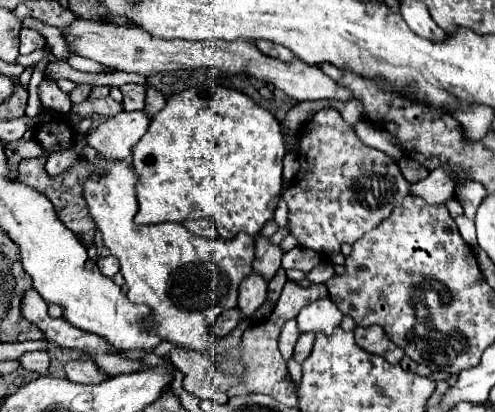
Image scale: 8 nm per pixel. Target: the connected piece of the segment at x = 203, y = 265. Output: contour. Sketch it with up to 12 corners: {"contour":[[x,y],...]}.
{"contour":[[84,147],[84,199],[162,341],[210,353],[254,239],[138,225],[136,171]]}

